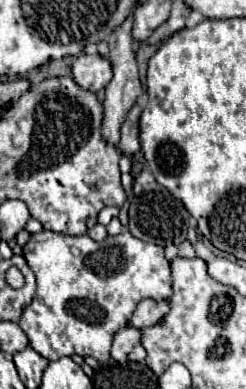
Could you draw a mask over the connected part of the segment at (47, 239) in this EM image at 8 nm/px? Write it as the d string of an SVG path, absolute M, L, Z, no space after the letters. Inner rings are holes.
M49 230L31 234L23 246L23 256L37 278L37 292L33 302L23 310L19 326L29 338L35 352L47 360L59 360L63 356L93 356L99 362L109 358L113 334L127 326L135 304L143 298L169 298L171 296L171 272L163 248L151 242L143 242L127 232L127 244L121 244L119 236L93 242L89 236L65 236Z

